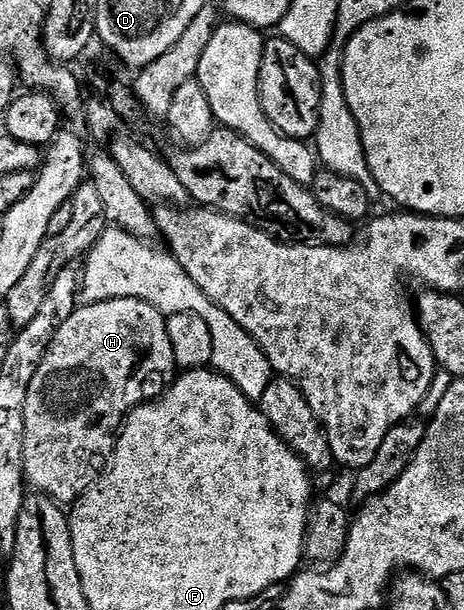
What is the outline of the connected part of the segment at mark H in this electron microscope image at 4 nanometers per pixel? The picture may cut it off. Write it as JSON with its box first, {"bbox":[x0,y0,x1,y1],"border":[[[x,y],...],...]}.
{"bbox":[24,298,176,504],"border":[[[117,298],[116,300],[104,300],[100,304],[92,304],[87,306],[85,304],[79,305],[77,310],[72,312],[72,316],[68,316],[68,320],[64,320],[64,324],[60,328],[60,332],[56,332],[56,336],[52,340],[52,344],[48,348],[48,352],[44,352],[44,360],[40,360],[40,368],[36,368],[36,376],[32,380],[32,385],[28,387],[28,401],[24,404],[24,436],[26,437],[26,451],[24,452],[24,472],[26,473],[26,481],[37,493],[47,494],[48,497],[54,499],[59,504],[73,504],[77,502],[80,495],[90,487],[93,482],[99,477],[100,469],[98,465],[101,464],[102,458],[106,458],[114,450],[114,434],[113,430],[117,428],[122,422],[122,417],[129,415],[133,410],[140,405],[155,401],[166,393],[166,389],[170,383],[174,381],[176,374],[176,367],[174,365],[174,357],[172,356],[172,340],[168,340],[168,328],[166,327],[167,315],[162,314],[156,308],[152,308],[152,304],[148,304],[144,300],[136,300],[135,298]]]}

